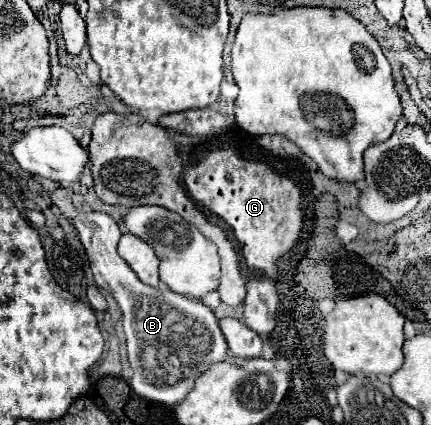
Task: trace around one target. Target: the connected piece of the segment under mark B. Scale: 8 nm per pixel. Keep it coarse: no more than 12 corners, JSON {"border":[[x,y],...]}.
{"border":[[110,215],[74,219],[96,285],[122,309],[132,391],[178,405],[228,355],[200,301],[144,285]]}

